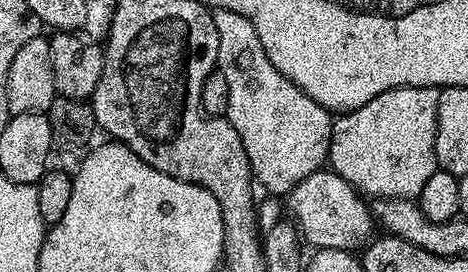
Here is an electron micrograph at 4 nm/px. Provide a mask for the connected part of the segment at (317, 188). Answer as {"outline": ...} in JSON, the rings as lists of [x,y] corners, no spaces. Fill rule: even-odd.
{"outline":[[[319,171],[308,175],[308,179],[304,179],[295,189],[290,190],[288,200],[290,200],[290,209],[294,212],[292,217],[299,234],[307,242],[310,240],[311,246],[320,249],[357,250],[357,245],[365,246],[371,240],[370,232],[376,229],[375,222],[372,220],[371,206],[367,202],[362,202],[365,201],[363,196],[353,185],[343,181],[342,176],[333,171]]]}

